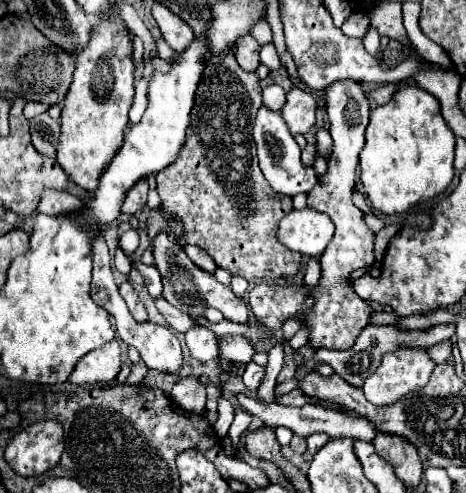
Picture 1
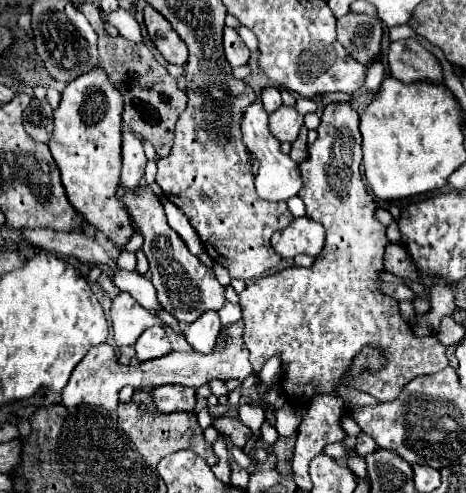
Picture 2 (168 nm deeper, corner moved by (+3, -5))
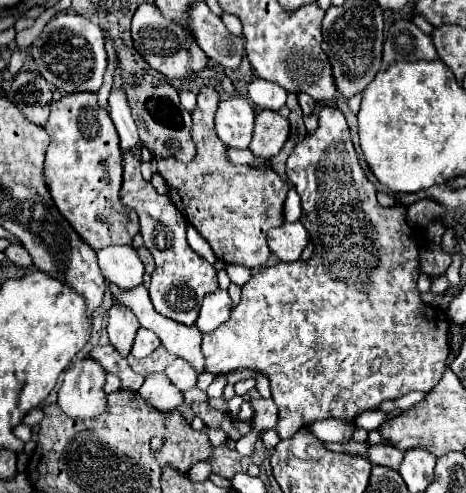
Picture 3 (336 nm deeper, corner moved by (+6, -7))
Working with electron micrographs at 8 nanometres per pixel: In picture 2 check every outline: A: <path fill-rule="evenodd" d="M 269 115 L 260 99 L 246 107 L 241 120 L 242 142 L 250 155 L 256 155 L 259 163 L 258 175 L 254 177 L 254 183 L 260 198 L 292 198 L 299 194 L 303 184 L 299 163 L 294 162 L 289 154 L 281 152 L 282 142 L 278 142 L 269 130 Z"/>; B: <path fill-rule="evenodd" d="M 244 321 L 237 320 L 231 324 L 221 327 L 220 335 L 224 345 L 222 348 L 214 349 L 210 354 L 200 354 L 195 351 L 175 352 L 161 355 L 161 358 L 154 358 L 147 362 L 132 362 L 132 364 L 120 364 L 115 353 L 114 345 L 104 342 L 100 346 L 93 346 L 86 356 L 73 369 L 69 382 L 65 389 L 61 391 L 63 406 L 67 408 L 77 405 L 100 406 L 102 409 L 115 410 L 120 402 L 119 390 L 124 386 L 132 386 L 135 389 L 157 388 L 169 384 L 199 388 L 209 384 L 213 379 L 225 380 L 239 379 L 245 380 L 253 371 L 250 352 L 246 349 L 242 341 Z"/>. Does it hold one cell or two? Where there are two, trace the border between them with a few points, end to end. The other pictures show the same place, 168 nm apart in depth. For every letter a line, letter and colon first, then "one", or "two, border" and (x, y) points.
A: one
B: one

